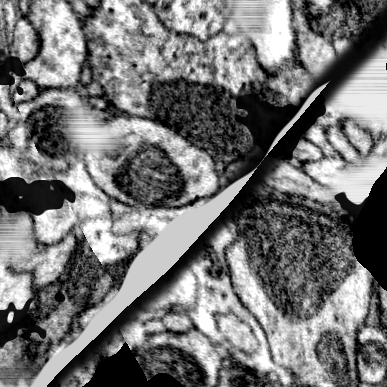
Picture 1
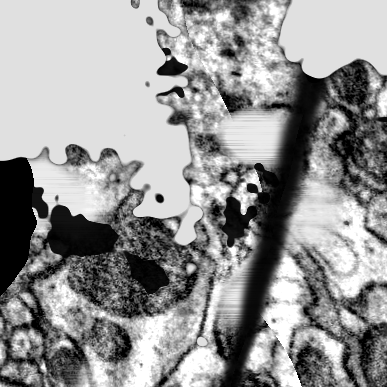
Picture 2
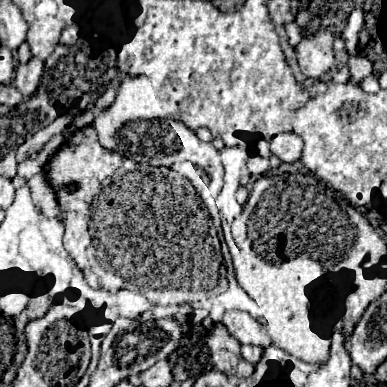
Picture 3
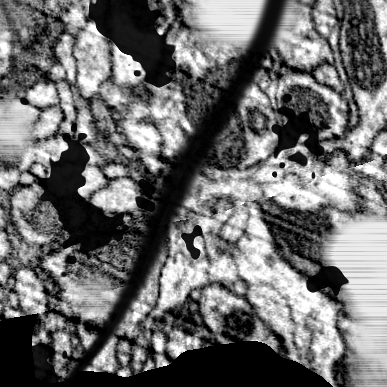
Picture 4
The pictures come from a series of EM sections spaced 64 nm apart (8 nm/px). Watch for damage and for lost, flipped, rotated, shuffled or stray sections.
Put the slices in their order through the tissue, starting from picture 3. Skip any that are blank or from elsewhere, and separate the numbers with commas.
3, 2, 1, 4

